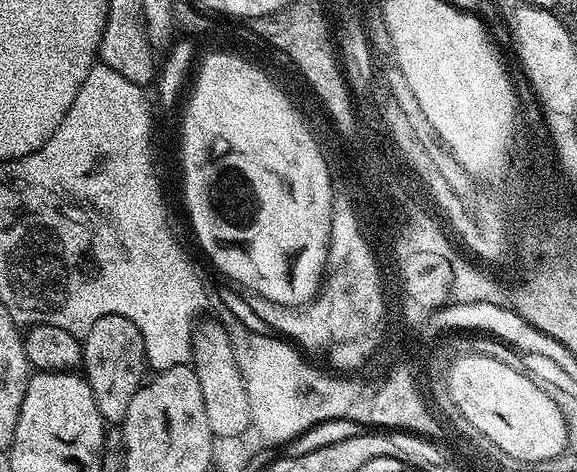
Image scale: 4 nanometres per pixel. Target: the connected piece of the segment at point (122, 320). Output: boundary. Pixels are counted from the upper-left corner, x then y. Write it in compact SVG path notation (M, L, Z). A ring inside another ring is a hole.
M104 315L104 319L96 319L96 323L92 323L92 331L81 338L81 345L80 369L92 387L96 411L100 411L103 422L121 426L128 415L128 406L132 404L132 395L142 388L148 373L144 339L132 319L124 315Z

